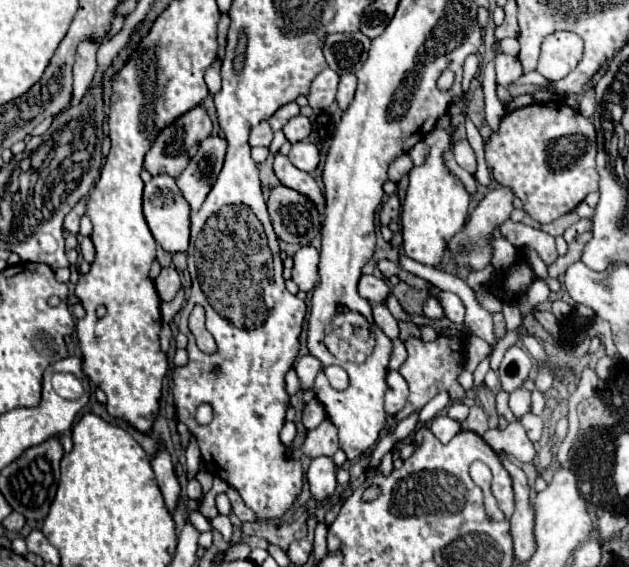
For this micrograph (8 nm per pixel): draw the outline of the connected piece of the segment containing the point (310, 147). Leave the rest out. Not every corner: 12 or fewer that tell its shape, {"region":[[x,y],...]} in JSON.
{"region":[[311,141],[291,147],[289,159],[311,173],[319,165],[319,149]]}

